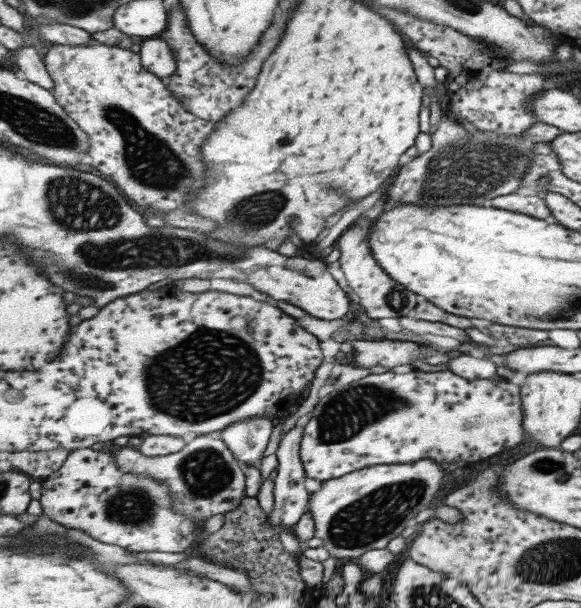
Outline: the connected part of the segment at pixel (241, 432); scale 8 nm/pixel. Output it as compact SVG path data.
M267 415L235 422L221 433L223 442L242 465L257 467L267 453L273 430L272 418Z

